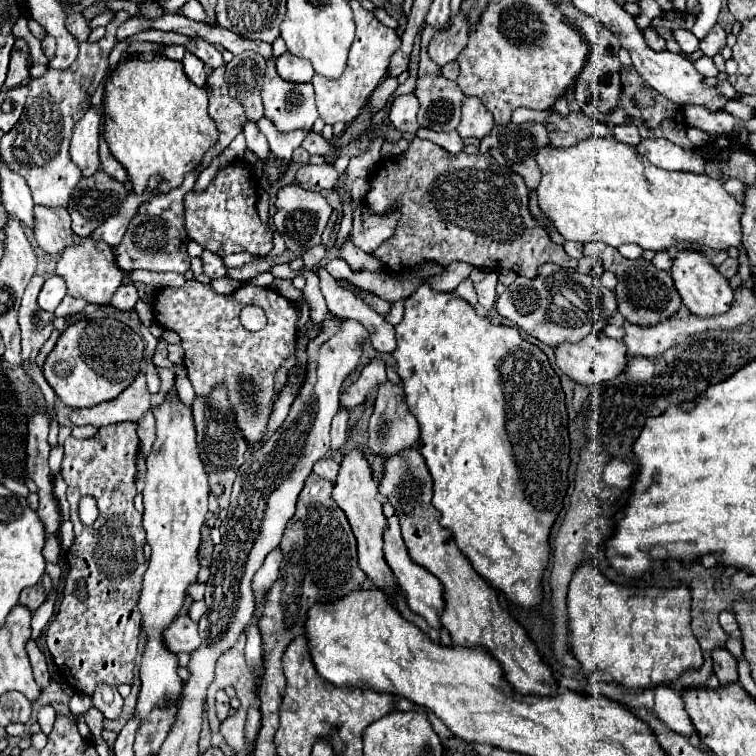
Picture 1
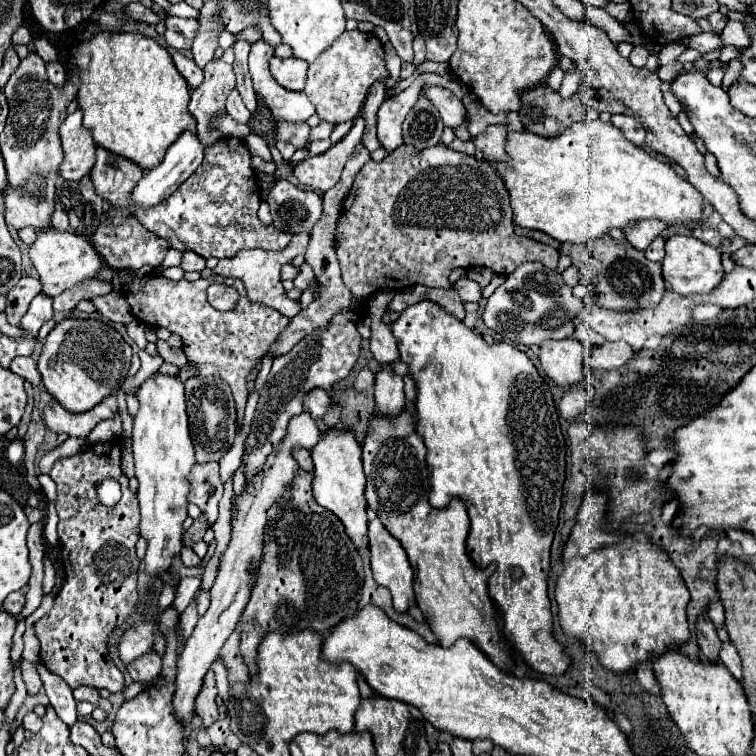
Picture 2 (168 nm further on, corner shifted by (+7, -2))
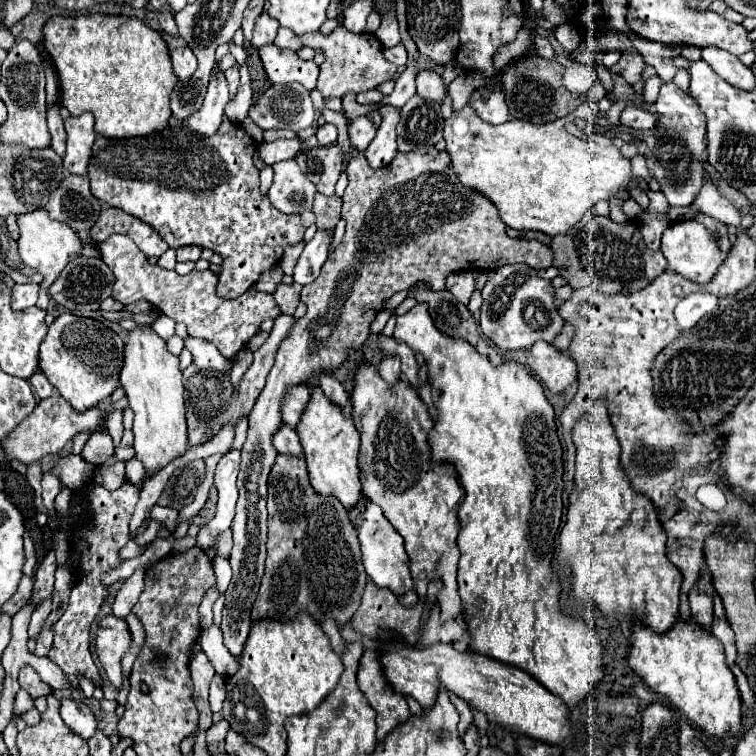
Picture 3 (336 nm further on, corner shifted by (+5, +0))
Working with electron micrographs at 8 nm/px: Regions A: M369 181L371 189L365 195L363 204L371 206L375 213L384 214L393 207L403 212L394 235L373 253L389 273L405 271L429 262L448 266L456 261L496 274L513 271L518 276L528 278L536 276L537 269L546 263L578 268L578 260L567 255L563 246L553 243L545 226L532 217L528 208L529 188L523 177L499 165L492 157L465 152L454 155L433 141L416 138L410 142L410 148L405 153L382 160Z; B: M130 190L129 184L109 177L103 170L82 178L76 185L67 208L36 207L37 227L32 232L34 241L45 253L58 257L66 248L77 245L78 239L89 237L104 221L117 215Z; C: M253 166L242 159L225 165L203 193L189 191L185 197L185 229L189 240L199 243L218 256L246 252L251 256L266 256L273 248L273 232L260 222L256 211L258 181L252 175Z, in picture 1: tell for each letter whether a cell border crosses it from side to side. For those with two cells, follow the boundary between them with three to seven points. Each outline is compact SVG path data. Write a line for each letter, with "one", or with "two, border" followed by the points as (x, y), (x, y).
A: one
B: two, border (67, 208), (66, 210), (70, 217), (70, 228), (78, 238)
C: one

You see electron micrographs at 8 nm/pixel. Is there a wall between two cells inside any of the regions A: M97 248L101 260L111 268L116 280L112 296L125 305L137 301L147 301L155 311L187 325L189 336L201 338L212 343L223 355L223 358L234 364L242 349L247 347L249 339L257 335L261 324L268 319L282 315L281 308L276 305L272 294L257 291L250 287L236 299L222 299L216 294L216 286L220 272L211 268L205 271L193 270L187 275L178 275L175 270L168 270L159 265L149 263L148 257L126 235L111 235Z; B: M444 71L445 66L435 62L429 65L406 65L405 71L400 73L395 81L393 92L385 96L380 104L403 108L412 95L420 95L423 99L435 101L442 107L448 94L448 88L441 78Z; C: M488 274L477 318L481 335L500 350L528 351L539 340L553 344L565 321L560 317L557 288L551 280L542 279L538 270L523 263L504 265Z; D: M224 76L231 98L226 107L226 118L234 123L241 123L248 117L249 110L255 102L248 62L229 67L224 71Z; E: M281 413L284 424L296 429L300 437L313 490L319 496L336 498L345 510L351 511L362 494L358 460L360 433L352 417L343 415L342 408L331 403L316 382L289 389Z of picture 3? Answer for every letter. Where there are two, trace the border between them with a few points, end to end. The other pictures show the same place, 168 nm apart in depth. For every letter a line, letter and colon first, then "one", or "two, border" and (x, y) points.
A: one
B: two, border (440, 75), (430, 67), (424, 67), (415, 78), (416, 94)
C: one
D: two, border (239, 66), (239, 84), (235, 96), (231, 99)
E: two, border (311, 384), (309, 386), (310, 398), (304, 407), (296, 428)

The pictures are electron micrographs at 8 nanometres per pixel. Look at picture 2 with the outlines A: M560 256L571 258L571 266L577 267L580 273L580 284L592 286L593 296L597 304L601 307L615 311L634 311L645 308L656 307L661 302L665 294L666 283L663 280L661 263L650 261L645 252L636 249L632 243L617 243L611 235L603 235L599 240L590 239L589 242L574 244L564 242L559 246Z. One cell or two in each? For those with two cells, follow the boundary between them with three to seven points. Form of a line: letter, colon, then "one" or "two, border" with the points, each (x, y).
A: one

